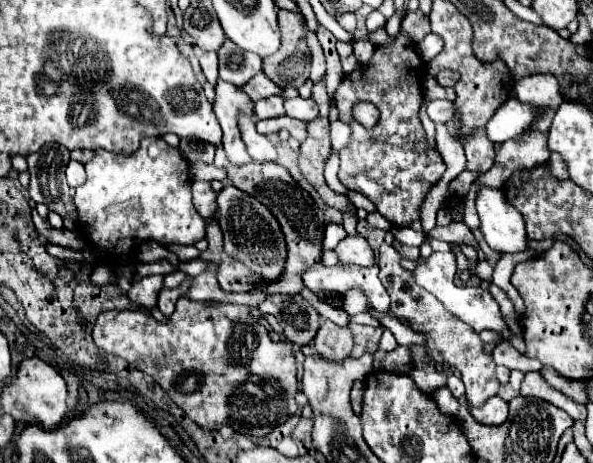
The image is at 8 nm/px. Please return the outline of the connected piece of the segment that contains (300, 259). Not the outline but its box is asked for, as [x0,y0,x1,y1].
[214,146,326,294]

